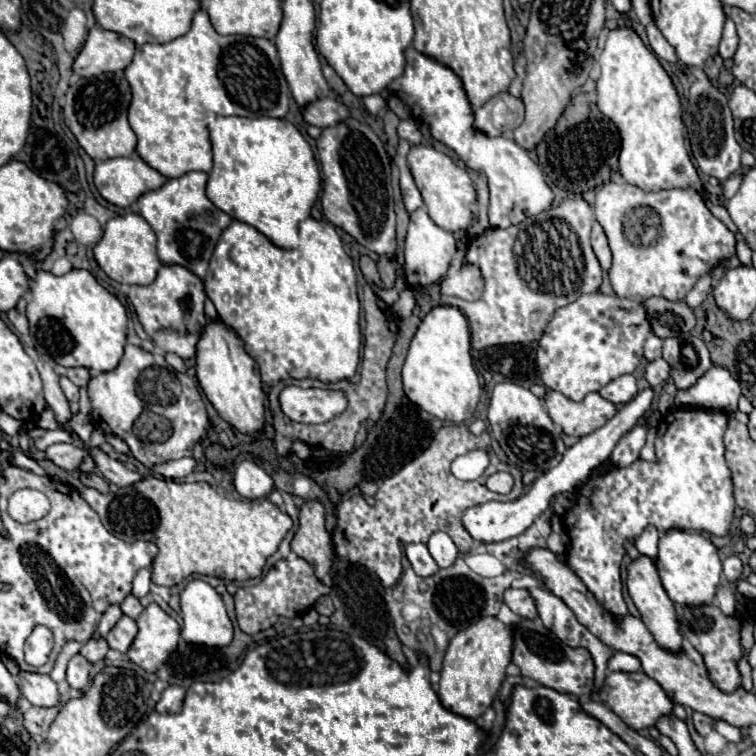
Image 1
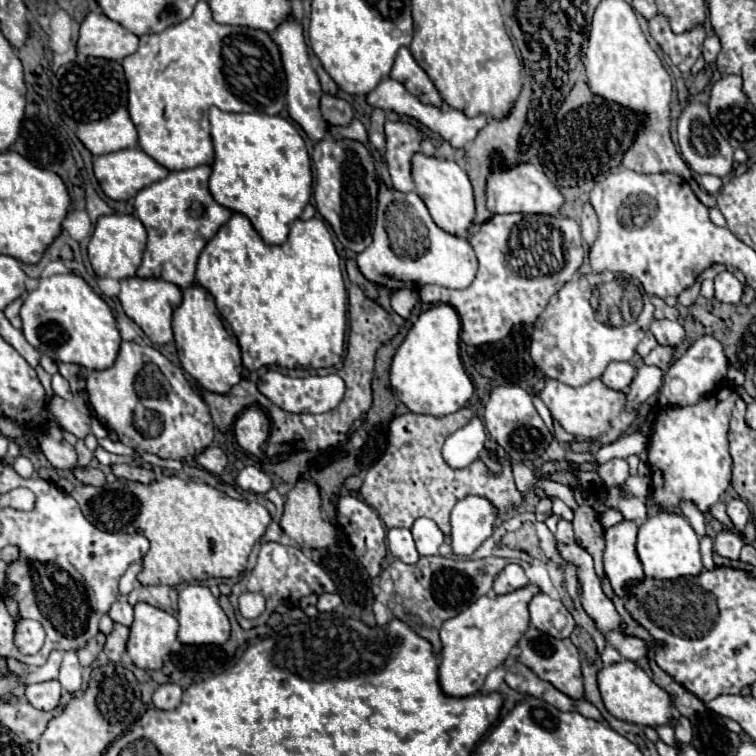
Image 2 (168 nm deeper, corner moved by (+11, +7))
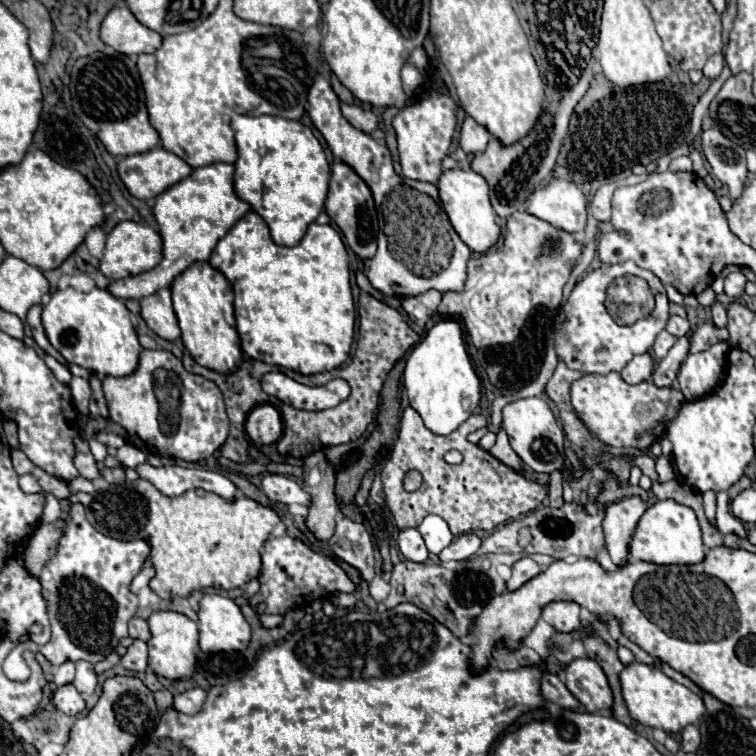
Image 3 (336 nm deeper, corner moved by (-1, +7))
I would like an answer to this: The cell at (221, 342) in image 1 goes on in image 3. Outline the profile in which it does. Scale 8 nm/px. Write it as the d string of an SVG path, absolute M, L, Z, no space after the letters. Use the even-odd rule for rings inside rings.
M194 263L192 267L188 267L182 275L178 275L172 283L172 305L174 305L174 311L176 311L176 317L178 317L178 323L180 323L180 331L182 331L182 341L184 341L184 347L188 349L188 353L192 355L192 359L216 373L232 373L240 367L240 361L242 361L242 345L240 345L240 335L236 331L234 325L230 325L224 317L224 311L228 313L234 313L232 309L232 301L234 301L234 291L232 291L232 285L230 281L216 269L210 267L210 263Z

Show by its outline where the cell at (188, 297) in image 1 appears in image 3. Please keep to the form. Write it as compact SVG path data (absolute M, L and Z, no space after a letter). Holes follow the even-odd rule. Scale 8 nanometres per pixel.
M160 289L154 295L140 299L140 315L146 325L162 339L174 341L180 337L178 319L172 307L172 291Z

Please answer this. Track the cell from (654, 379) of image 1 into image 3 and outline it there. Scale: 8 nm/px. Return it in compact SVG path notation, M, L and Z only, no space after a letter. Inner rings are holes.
M704 323L698 329L694 329L694 333L690 335L690 351L688 353L704 351L720 339L728 341L728 331L726 329L716 329L712 323Z

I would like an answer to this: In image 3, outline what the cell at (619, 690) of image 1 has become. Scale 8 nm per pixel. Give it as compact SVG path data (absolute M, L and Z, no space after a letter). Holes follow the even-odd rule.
M638 661L626 665L624 671L620 673L620 685L622 685L622 697L626 701L630 717L642 725L664 729L666 733L680 733L686 725L696 723L704 715L704 703L700 695L668 679L654 665L644 665Z

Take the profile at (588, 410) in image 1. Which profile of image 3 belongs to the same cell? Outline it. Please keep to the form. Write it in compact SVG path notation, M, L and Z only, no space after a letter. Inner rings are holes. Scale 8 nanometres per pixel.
M608 373L604 377L584 375L576 379L570 387L570 401L572 401L574 413L586 425L586 429L602 443L616 449L622 449L622 447L648 449L652 441L656 441L656 437L652 435L652 429L656 427L656 423L660 423L662 419L670 423L686 399L680 391L672 387L658 389L652 381L628 385L622 381L620 373ZM640 435L644 435L644 441L640 439Z

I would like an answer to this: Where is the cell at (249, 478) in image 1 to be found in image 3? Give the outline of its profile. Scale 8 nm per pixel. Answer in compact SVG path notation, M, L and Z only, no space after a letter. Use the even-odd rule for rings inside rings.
M274 473L264 475L262 491L268 495L270 501L278 501L284 505L290 505L290 503L308 505L310 503L310 495L296 481L292 481L286 475L274 475Z

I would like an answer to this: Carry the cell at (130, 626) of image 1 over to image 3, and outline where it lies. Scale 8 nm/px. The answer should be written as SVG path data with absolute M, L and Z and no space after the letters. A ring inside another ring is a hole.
M132 641L126 655L122 657L122 665L132 671L146 671L148 667L148 647L144 641Z

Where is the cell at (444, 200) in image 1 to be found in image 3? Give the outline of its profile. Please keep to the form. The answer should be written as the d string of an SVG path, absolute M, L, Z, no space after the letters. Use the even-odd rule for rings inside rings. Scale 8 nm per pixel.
M448 169L440 175L436 187L440 189L440 199L444 201L444 211L452 221L454 231L460 239L476 253L488 251L500 235L500 227L496 225L496 213L488 201L488 183L482 175L472 169Z

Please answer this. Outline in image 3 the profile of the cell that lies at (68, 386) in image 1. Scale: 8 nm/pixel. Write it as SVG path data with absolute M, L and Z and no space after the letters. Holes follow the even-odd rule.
M72 377L70 381L70 391L72 391L72 403L74 409L82 415L88 413L88 399L90 399L90 385L82 377Z

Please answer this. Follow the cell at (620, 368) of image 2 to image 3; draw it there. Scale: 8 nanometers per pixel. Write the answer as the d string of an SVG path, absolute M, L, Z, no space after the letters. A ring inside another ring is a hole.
M644 353L644 355L636 355L636 357L620 371L620 375L622 375L622 379L624 379L626 383L636 385L636 383L640 383L640 381L648 381L650 375L652 375L652 369L654 369L652 357L650 357L648 353Z

